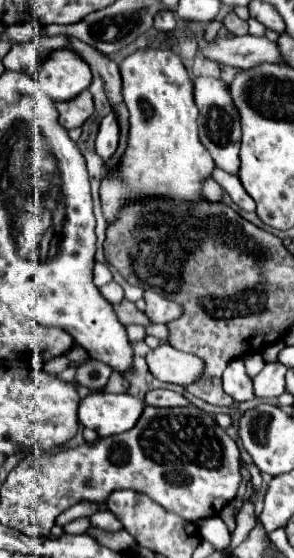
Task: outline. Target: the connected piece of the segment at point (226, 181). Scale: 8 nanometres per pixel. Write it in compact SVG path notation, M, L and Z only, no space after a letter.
M214 168L214 174L212 178L226 190L226 194L234 200L234 204L238 204L240 208L248 210L248 212L254 212L256 210L256 204L254 200L246 194L246 190L242 188L242 182L238 180L238 176L230 176L228 172L222 172L220 168Z

